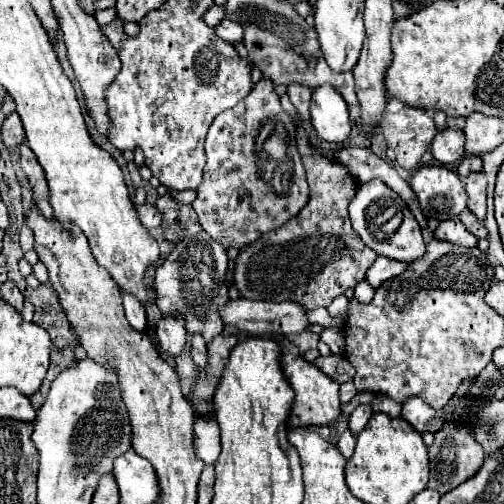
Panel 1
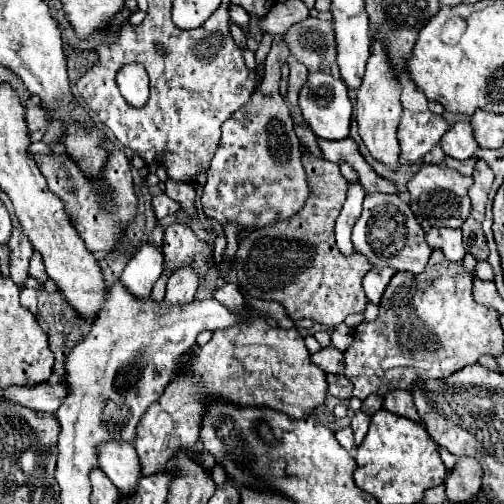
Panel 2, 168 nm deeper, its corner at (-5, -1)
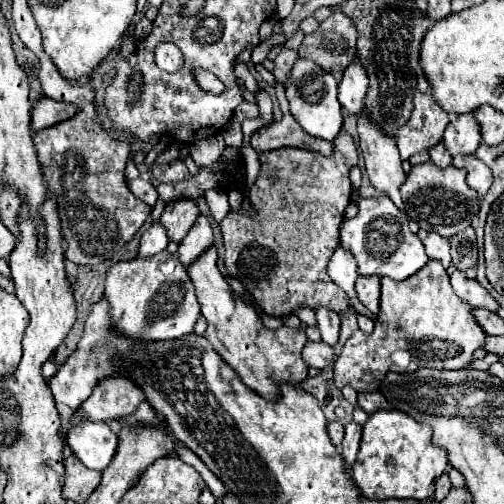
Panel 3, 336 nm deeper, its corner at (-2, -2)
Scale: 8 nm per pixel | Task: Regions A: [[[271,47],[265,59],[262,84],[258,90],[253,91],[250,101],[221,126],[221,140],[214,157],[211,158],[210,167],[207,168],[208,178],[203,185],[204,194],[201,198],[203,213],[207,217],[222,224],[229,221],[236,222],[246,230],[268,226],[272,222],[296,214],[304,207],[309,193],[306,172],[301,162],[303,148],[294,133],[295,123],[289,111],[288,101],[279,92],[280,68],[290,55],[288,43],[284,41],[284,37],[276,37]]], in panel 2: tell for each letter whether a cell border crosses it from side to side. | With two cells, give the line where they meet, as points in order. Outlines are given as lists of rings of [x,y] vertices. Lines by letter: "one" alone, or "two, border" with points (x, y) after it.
A: one

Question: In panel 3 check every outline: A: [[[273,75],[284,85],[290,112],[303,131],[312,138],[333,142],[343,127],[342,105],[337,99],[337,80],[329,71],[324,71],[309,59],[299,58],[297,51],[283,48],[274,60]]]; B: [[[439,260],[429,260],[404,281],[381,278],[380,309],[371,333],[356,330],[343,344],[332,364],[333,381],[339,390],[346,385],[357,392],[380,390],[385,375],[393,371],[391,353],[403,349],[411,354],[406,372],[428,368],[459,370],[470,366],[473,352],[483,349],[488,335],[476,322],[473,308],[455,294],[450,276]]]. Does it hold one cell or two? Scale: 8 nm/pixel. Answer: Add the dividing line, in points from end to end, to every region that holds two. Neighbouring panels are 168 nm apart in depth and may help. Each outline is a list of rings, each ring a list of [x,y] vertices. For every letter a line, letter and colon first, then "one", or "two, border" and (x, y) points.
A: two, border (298, 57), (291, 67), (290, 74), (285, 79), (285, 85)
B: one

